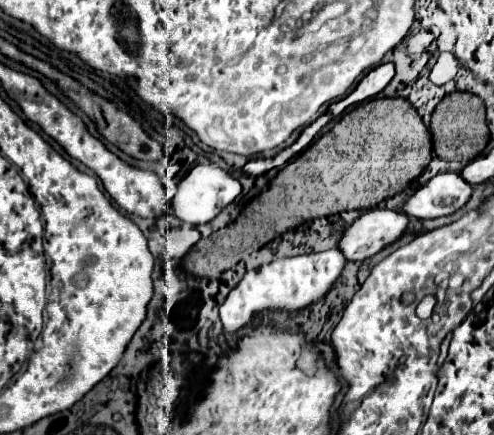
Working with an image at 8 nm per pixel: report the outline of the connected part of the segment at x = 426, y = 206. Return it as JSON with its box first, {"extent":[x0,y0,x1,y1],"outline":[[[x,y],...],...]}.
{"extent":[403,173,473,219],"outline":[[[459,173],[435,175],[429,183],[407,199],[403,211],[419,219],[435,219],[451,215],[471,199],[473,187]]]}

